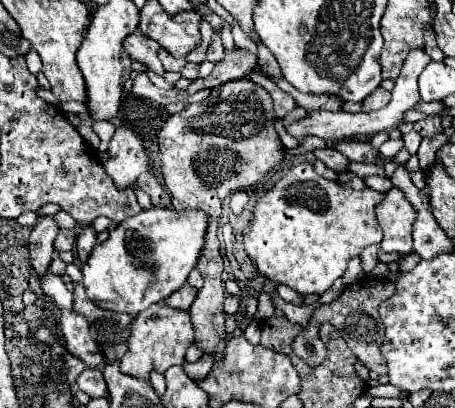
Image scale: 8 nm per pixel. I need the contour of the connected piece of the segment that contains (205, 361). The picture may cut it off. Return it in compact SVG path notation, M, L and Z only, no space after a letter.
M205 353L197 362L185 362L183 369L192 380L202 380L211 371L214 361L215 359L212 354Z

